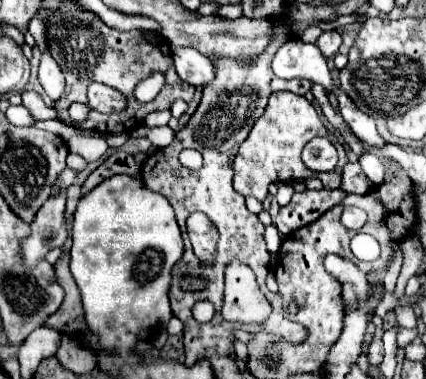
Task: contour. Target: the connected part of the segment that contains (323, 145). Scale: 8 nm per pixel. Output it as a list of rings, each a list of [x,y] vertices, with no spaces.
[[[315,137],[303,149],[303,163],[309,169],[331,171],[337,165],[337,149],[333,147],[333,143],[329,139]]]

